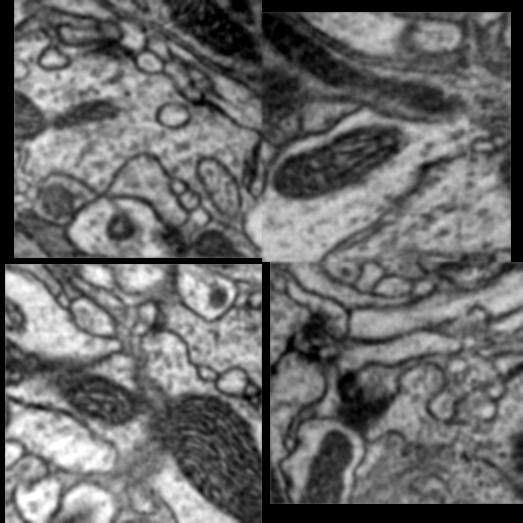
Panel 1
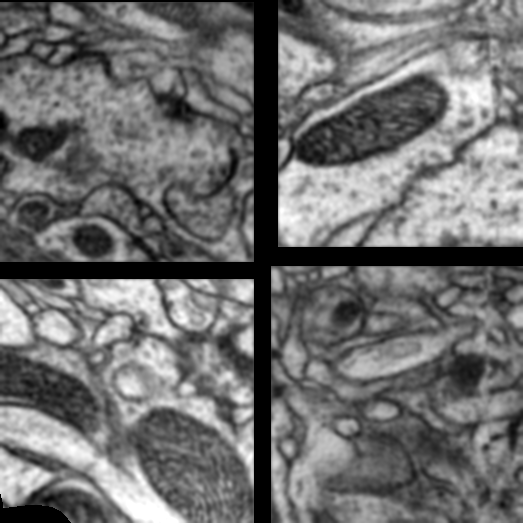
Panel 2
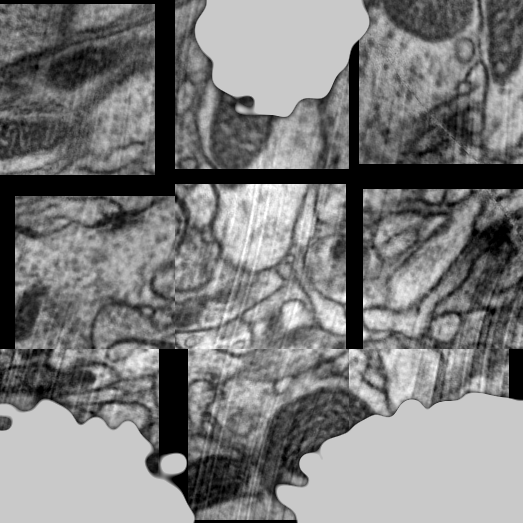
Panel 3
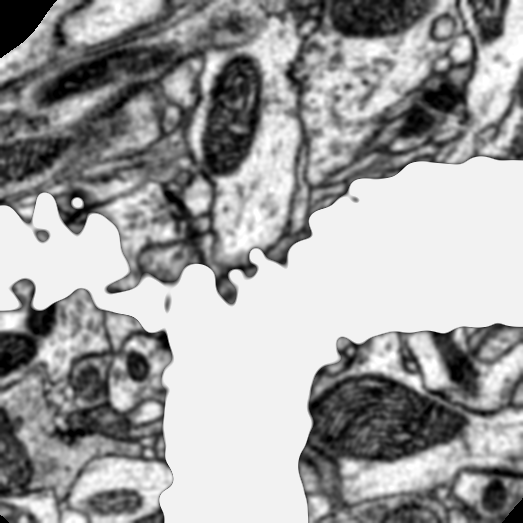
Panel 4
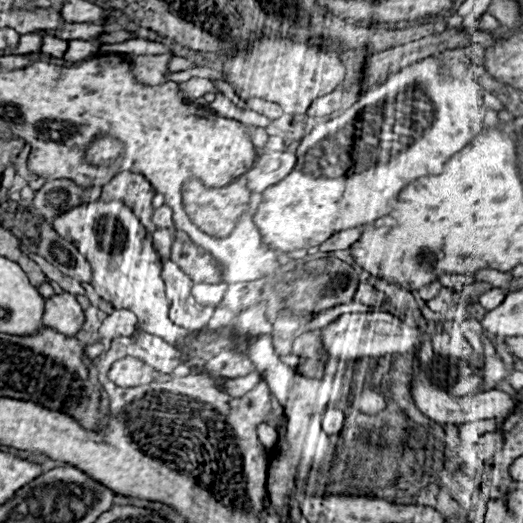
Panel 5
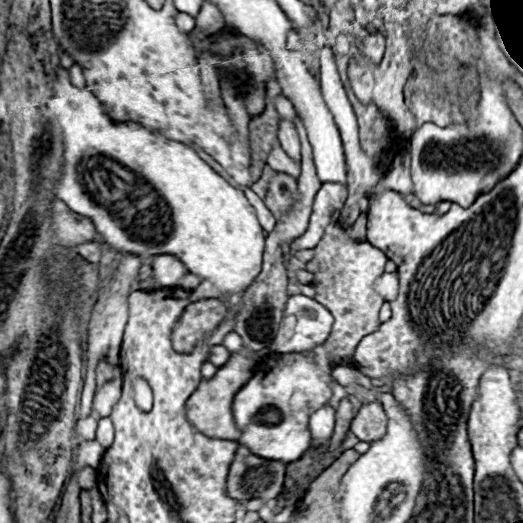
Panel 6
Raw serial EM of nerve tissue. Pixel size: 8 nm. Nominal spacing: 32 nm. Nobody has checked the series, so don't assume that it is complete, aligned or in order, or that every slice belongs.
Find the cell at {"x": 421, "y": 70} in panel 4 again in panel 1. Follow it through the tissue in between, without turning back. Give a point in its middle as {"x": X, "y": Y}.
{"x": 476, "y": 203}

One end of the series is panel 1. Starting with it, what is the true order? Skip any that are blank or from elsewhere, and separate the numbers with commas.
1, 6, 4, 3, 2, 5

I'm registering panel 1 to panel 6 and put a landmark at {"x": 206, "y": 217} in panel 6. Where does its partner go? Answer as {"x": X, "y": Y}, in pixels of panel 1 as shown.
{"x": 294, "y": 226}

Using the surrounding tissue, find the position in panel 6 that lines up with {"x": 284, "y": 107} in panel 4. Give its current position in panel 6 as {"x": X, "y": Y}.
{"x": 149, "y": 147}

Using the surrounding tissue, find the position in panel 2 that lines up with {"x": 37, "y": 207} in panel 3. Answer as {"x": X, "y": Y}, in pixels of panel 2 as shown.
{"x": 129, "y": 44}

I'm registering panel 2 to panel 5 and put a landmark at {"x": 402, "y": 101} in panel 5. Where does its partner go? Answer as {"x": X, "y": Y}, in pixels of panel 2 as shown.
{"x": 408, "y": 91}

